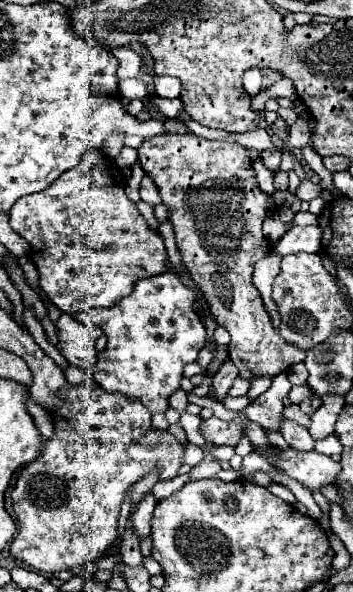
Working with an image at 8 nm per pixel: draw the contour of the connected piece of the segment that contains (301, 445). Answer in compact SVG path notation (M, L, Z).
M285 421L281 425L281 435L285 437L285 441L297 449L297 451L313 451L315 449L315 441L313 437L309 435L309 431L293 421Z

